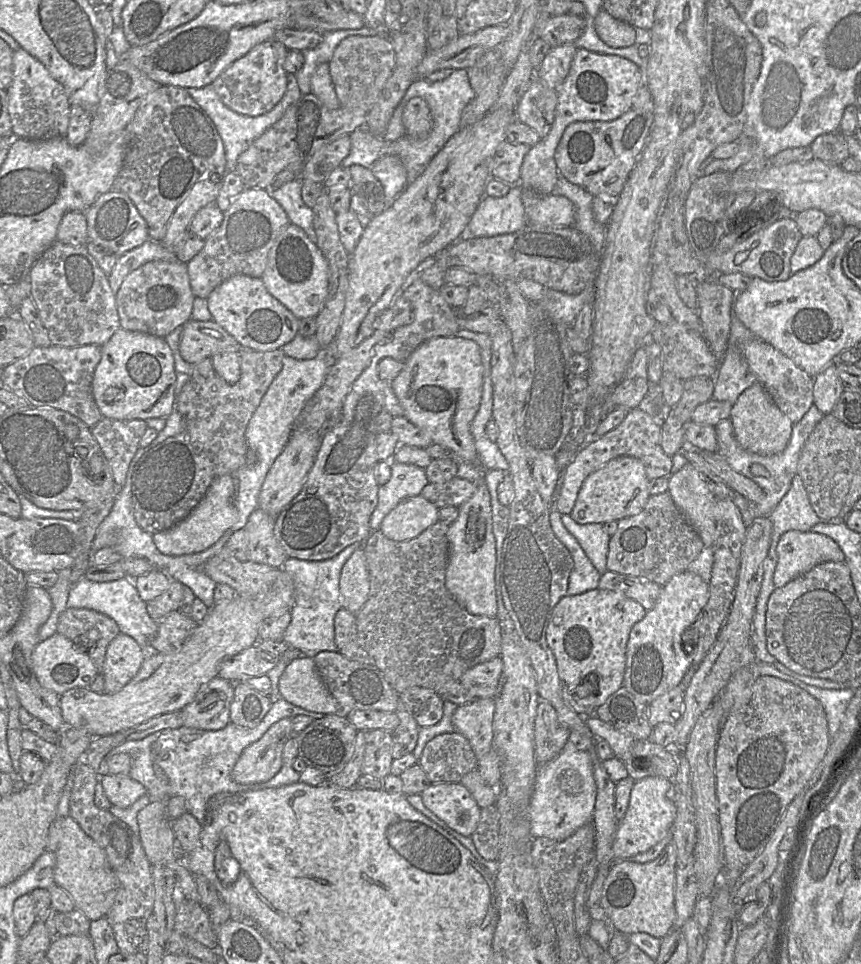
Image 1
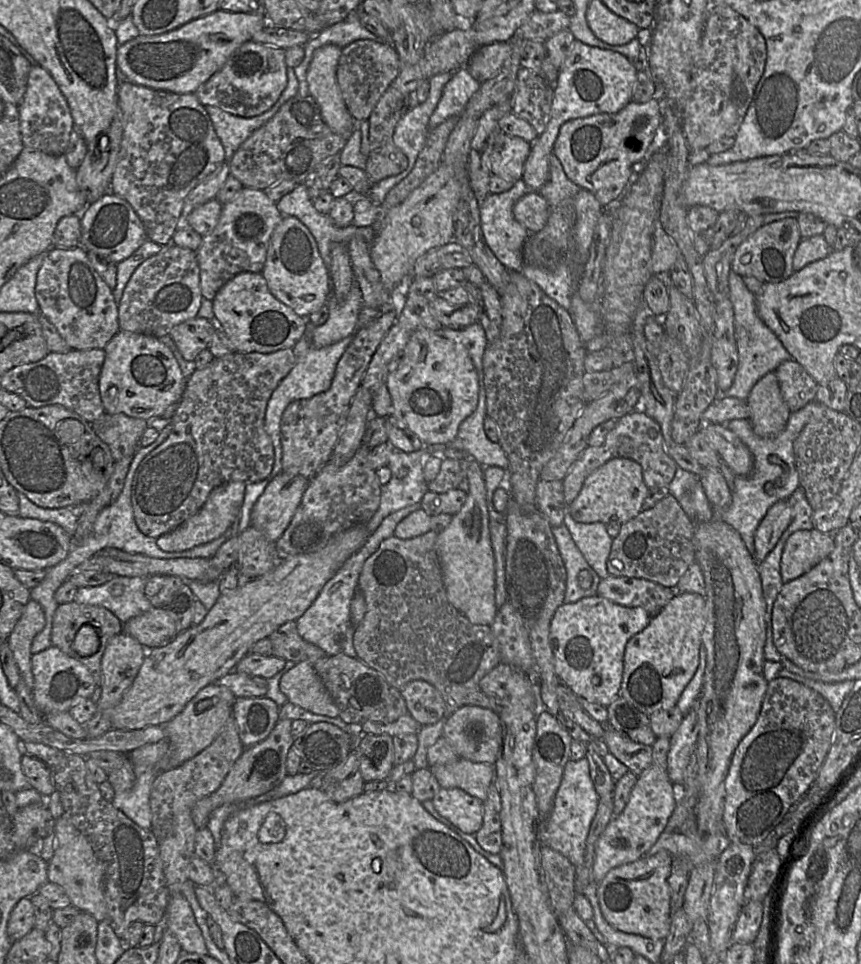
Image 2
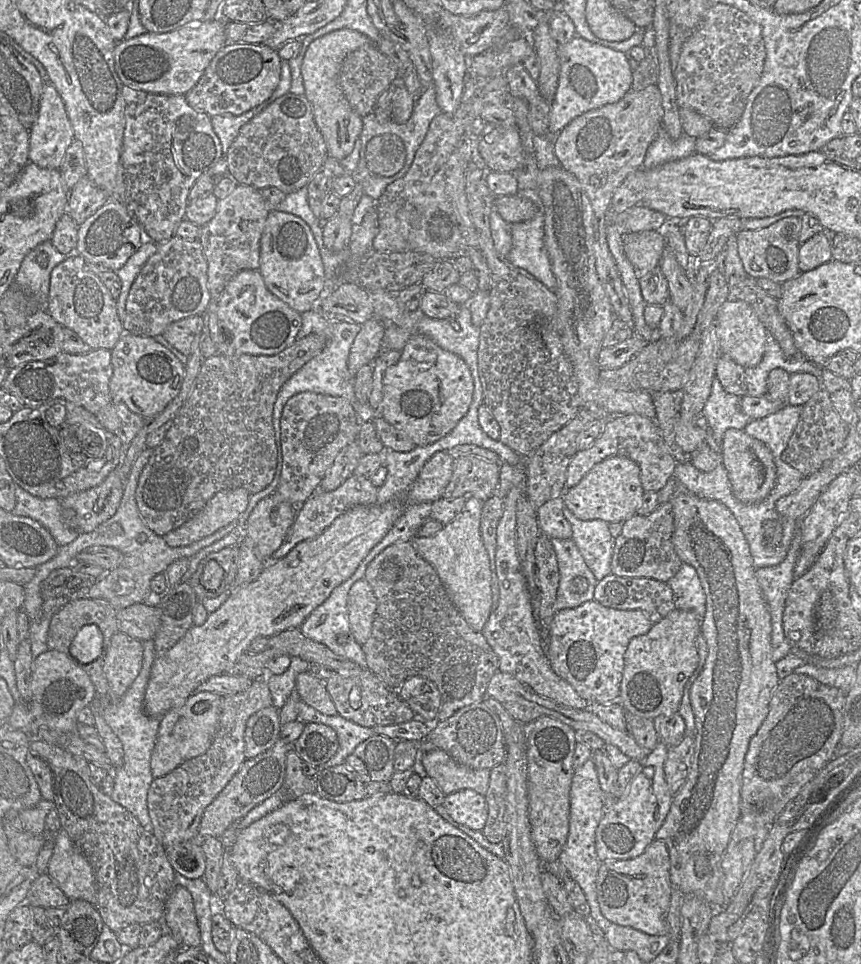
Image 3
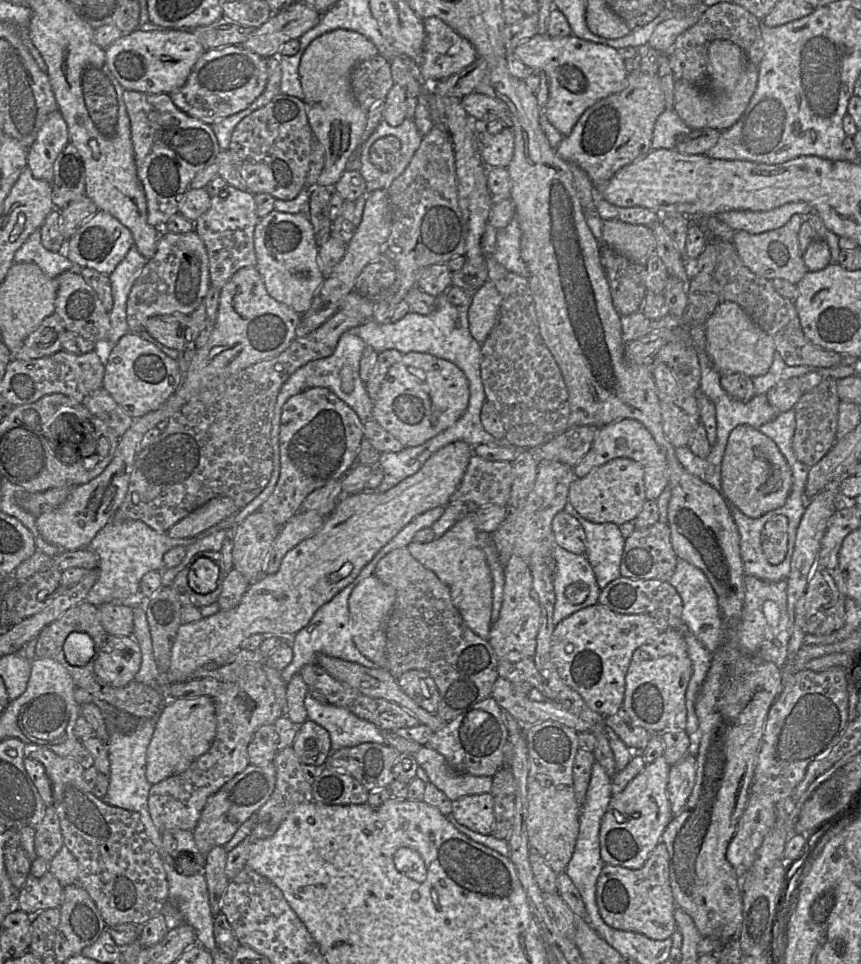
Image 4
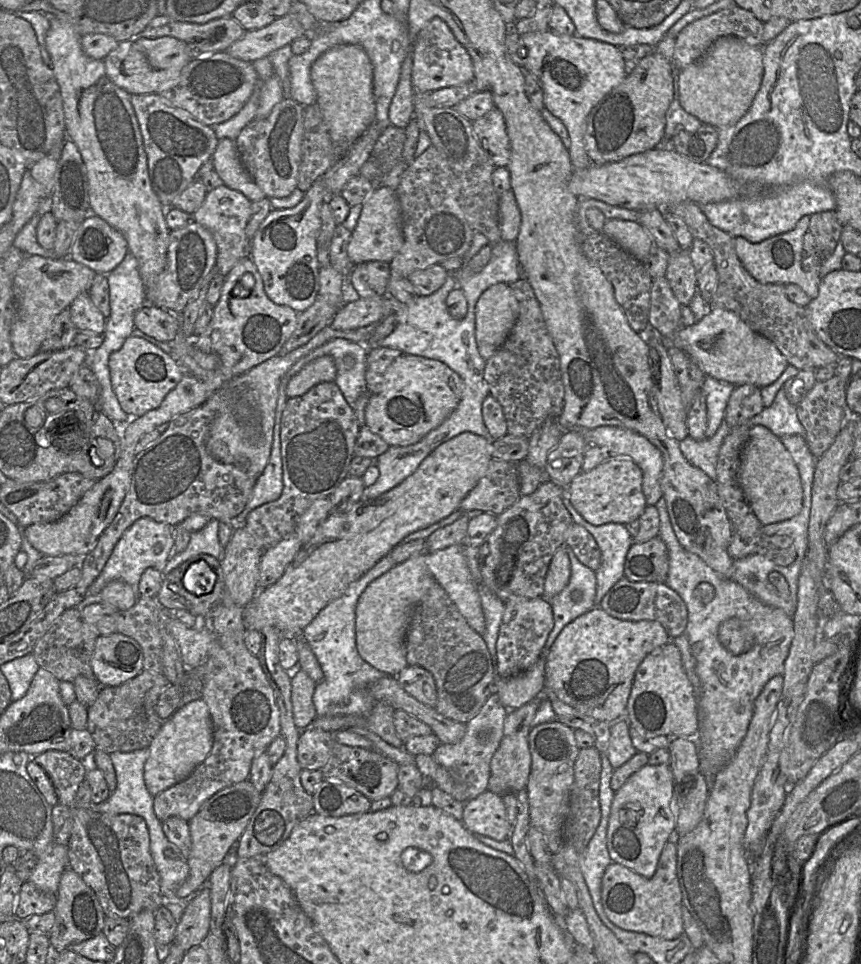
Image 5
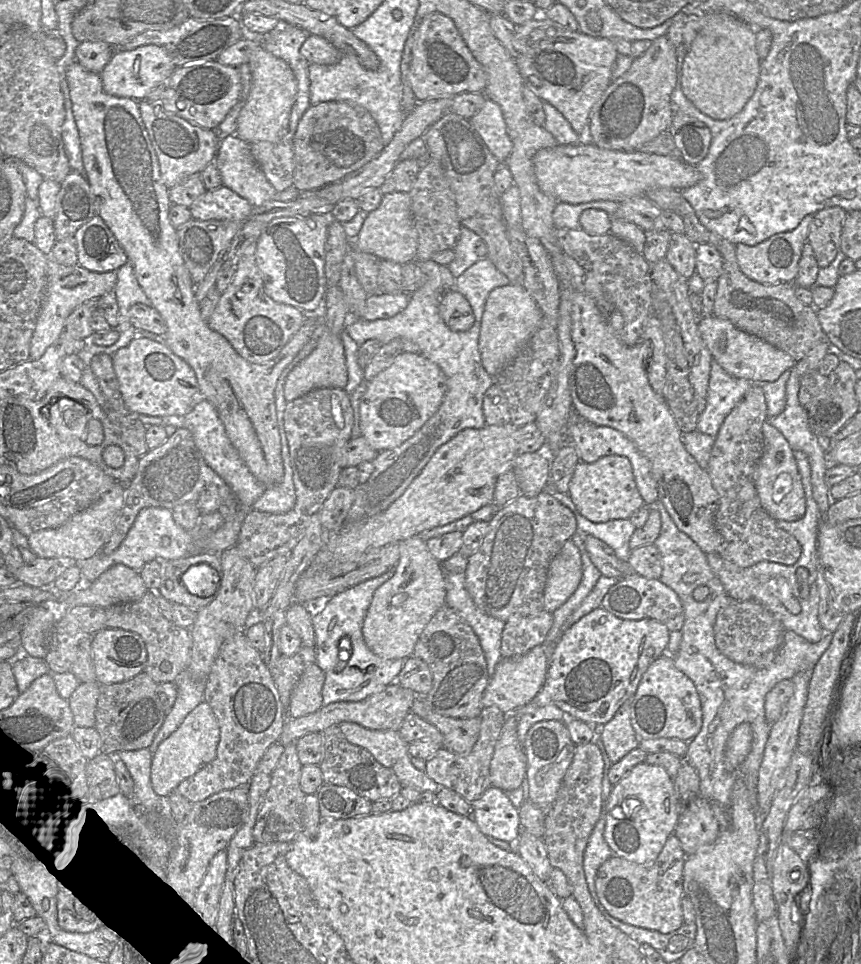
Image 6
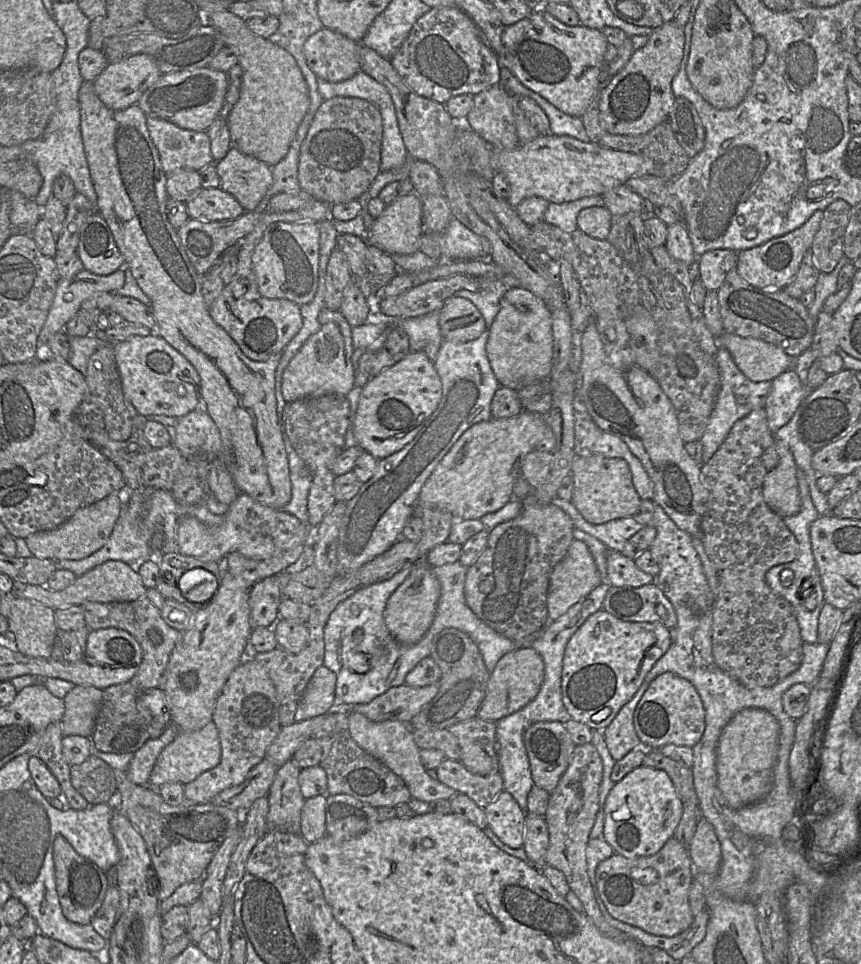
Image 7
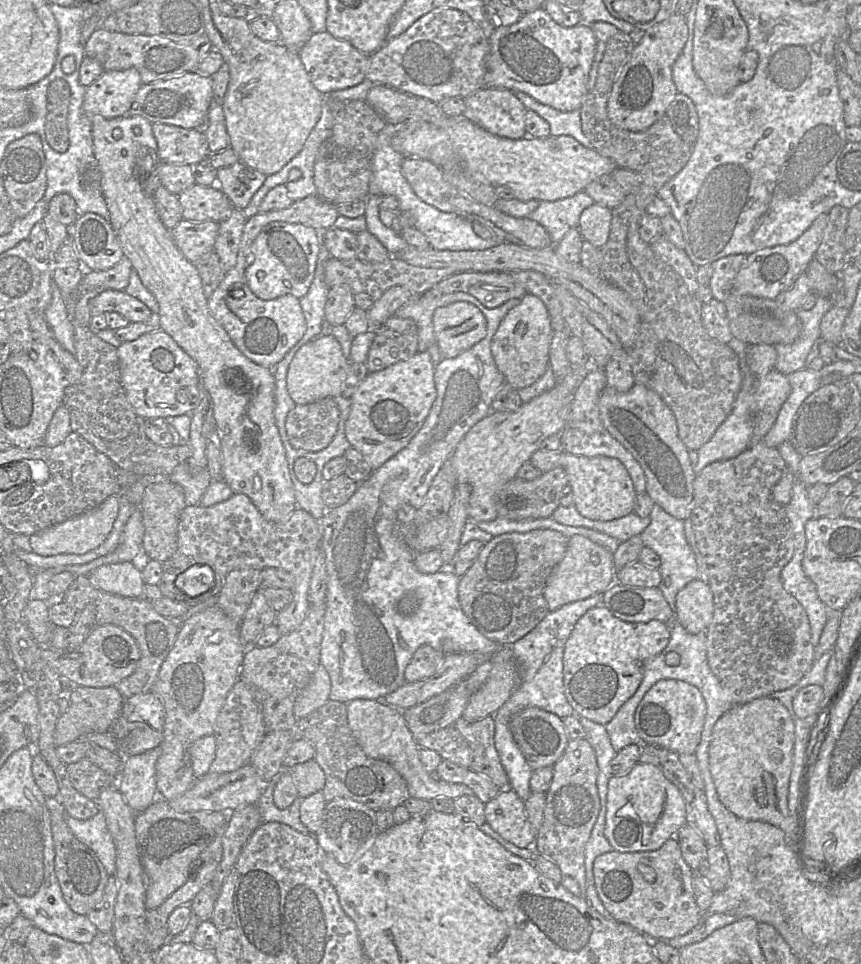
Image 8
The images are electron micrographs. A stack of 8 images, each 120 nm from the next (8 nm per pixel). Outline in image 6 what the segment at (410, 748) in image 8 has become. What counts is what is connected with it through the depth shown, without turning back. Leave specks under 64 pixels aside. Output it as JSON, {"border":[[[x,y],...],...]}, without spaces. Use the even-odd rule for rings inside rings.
{"border":[[[342,722],[339,726],[350,743],[365,748],[380,764],[392,770],[400,781],[401,788],[402,786],[409,786],[418,789],[421,793],[430,791],[435,794],[445,788],[432,780],[425,772],[414,767],[409,754],[409,743],[402,739],[398,731],[373,730],[353,722]]]}

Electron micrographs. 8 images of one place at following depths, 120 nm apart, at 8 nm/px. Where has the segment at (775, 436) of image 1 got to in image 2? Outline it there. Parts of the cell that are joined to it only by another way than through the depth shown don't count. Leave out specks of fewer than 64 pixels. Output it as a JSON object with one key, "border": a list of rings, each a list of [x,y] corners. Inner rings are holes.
{"border":[[[774,371],[766,373],[755,383],[746,403],[748,420],[758,436],[776,436],[785,428],[790,411],[783,400]]]}

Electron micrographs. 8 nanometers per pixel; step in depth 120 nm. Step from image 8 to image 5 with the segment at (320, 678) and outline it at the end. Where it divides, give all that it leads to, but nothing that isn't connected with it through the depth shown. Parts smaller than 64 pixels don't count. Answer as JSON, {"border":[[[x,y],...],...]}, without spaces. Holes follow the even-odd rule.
{"border":[[[301,668],[291,674],[291,702],[294,723],[297,728],[304,730],[309,727],[317,716],[312,701],[317,683]]]}

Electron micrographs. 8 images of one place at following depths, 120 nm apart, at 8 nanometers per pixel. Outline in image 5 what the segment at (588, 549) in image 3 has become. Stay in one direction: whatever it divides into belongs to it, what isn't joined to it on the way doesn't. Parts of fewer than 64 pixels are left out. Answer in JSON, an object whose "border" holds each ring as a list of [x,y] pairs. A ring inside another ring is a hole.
{"border":[[[569,486],[564,488],[563,504],[573,521],[592,534],[601,551],[601,563],[595,571],[596,595],[594,602],[595,606],[599,606],[604,595],[624,577],[625,558],[633,543],[633,537],[624,524],[606,523],[595,526],[587,522],[571,503]]]}

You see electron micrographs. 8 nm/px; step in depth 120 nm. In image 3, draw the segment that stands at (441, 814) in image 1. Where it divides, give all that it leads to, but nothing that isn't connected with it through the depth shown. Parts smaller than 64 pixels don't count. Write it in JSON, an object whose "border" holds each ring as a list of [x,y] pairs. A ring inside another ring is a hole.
{"border":[[[471,789],[446,795],[442,805],[450,817],[472,830],[482,831],[488,818],[486,796]]]}

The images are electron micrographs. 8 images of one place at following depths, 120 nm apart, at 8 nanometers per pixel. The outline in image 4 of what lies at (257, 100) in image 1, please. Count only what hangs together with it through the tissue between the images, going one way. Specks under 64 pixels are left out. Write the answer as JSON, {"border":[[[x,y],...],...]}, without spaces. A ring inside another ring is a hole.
{"border":[[[242,45],[225,46],[205,51],[195,63],[186,83],[170,97],[182,111],[212,125],[249,107],[264,91],[267,78],[265,58]]]}

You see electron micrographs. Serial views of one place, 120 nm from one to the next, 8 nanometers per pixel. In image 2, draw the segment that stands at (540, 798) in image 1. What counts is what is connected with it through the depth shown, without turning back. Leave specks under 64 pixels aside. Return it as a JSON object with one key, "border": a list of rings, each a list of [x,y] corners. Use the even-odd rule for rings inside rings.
{"border":[[[584,757],[578,761],[569,760],[555,797],[553,810],[547,818],[540,821],[539,841],[541,844],[563,854],[576,868],[583,865],[587,837],[599,803],[600,797],[591,779],[588,759]]]}

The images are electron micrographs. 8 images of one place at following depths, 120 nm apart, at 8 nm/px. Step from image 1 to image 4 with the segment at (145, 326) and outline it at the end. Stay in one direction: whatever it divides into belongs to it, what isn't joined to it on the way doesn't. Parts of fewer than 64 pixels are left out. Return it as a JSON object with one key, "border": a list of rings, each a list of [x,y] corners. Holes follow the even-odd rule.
{"border":[[[195,230],[188,233],[162,232],[155,255],[148,260],[135,281],[127,300],[129,333],[145,331],[146,321],[158,315],[190,315],[202,302],[210,288],[208,254]]]}

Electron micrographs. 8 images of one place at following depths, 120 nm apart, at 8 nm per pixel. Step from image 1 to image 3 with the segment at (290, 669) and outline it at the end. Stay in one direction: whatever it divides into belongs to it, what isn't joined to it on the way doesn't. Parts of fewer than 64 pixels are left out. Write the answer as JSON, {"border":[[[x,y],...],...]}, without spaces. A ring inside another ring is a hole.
{"border":[[[308,671],[297,675],[295,689],[302,701],[320,713],[329,716],[338,714],[326,688]]]}

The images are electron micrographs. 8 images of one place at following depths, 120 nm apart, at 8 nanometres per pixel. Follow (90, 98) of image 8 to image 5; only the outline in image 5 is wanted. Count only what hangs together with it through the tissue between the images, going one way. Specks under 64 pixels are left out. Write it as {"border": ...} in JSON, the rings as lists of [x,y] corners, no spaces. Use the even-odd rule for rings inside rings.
{"border":[[[169,36],[156,39],[136,37],[120,42],[104,58],[109,79],[131,95],[160,93],[179,78],[189,61],[191,57],[186,43]]]}

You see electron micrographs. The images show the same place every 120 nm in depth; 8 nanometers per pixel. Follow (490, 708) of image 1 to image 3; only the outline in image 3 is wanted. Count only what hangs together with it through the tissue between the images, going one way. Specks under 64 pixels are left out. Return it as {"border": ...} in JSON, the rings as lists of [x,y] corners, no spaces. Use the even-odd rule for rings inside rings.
{"border":[[[484,702],[463,707],[448,719],[434,722],[426,740],[458,763],[474,769],[491,770],[505,759],[505,736],[501,720]]]}

